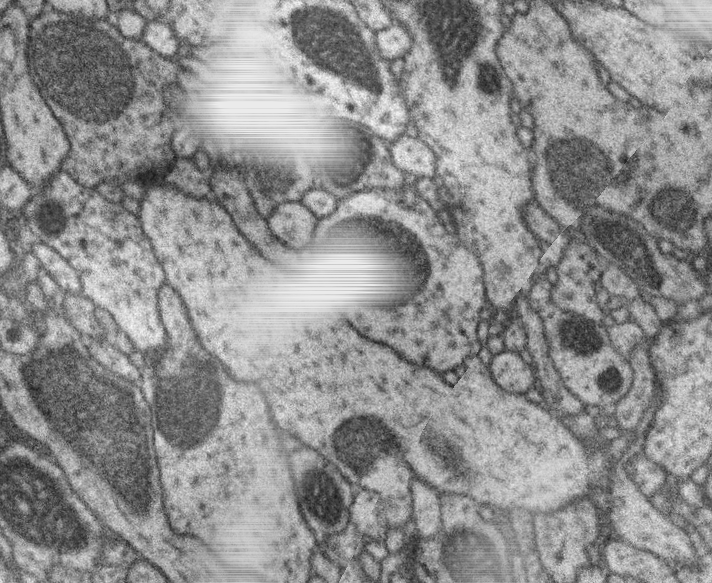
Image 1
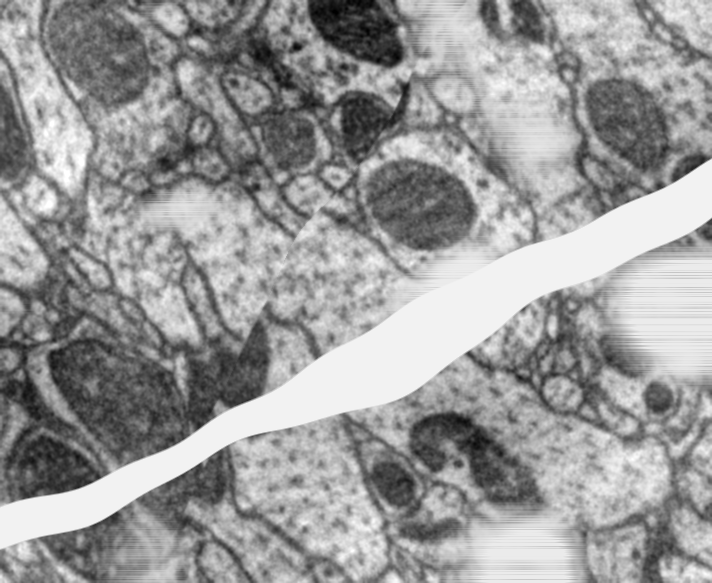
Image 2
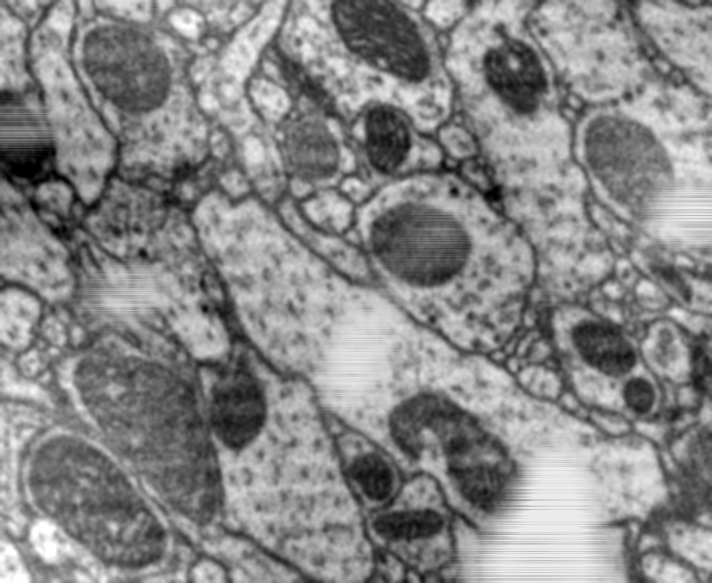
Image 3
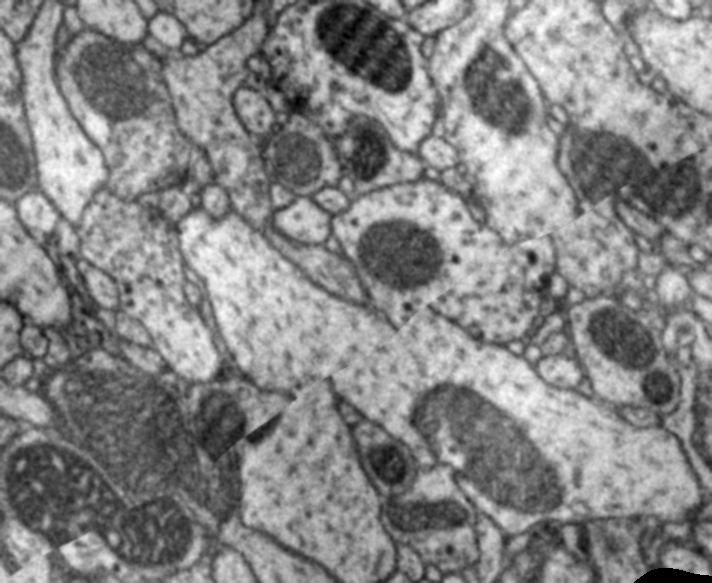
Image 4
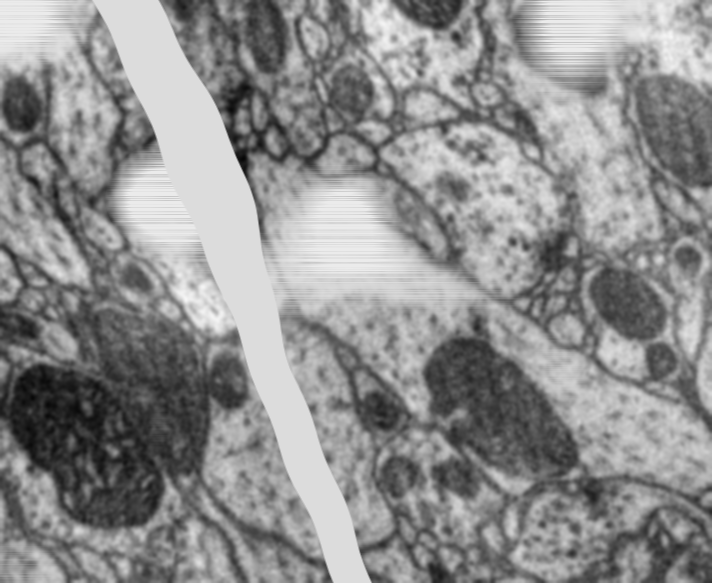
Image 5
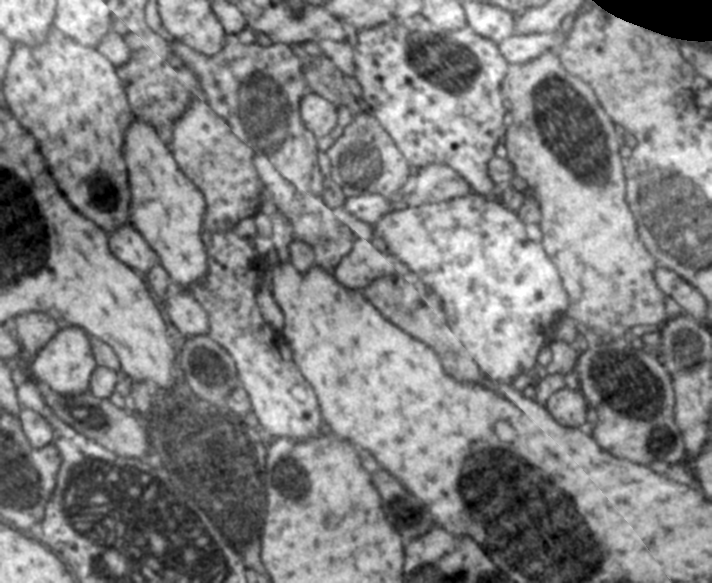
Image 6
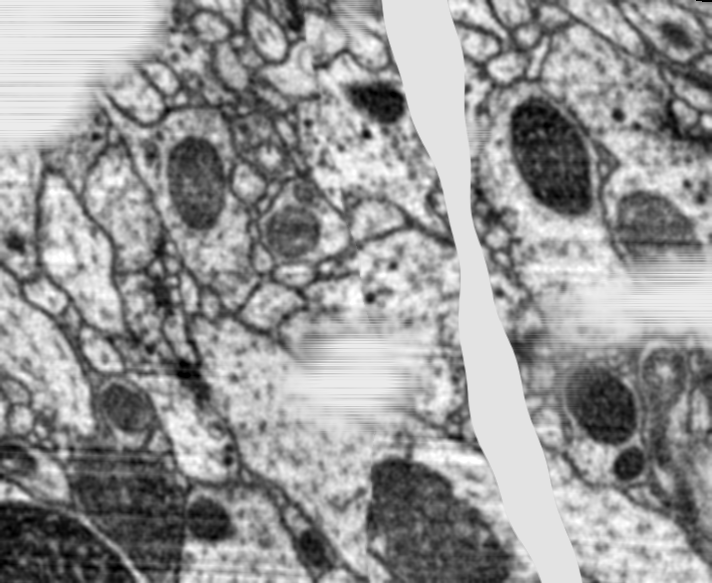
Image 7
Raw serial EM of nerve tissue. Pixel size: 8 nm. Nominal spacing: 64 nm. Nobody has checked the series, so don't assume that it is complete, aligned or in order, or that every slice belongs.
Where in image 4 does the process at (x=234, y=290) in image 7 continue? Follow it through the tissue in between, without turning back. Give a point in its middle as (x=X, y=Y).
(x=201, y=87)

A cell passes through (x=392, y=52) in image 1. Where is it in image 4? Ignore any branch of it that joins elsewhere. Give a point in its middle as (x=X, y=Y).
(x=430, y=18)

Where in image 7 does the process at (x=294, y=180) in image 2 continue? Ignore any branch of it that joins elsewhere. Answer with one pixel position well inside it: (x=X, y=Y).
(x=263, y=310)

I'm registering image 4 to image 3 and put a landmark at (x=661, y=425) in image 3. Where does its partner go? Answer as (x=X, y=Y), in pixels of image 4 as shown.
(x=679, y=415)

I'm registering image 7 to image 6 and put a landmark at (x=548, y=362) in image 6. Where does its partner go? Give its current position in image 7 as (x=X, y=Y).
(x=528, y=382)

